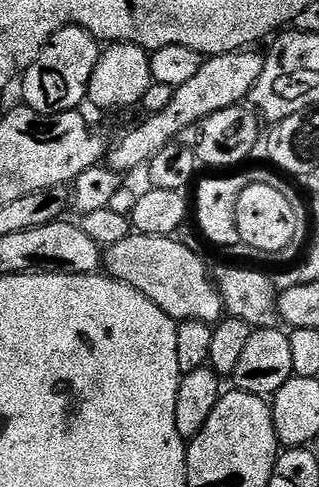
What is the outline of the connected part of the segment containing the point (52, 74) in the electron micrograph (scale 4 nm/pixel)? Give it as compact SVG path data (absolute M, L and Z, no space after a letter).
M66 25L60 31L56 31L48 39L48 43L40 51L40 55L26 69L22 81L22 97L27 106L35 109L37 113L63 113L64 111L75 111L79 108L81 101L87 100L86 92L88 83L92 79L92 71L96 71L96 63L102 57L103 46L97 37L91 35L86 29L79 25Z

